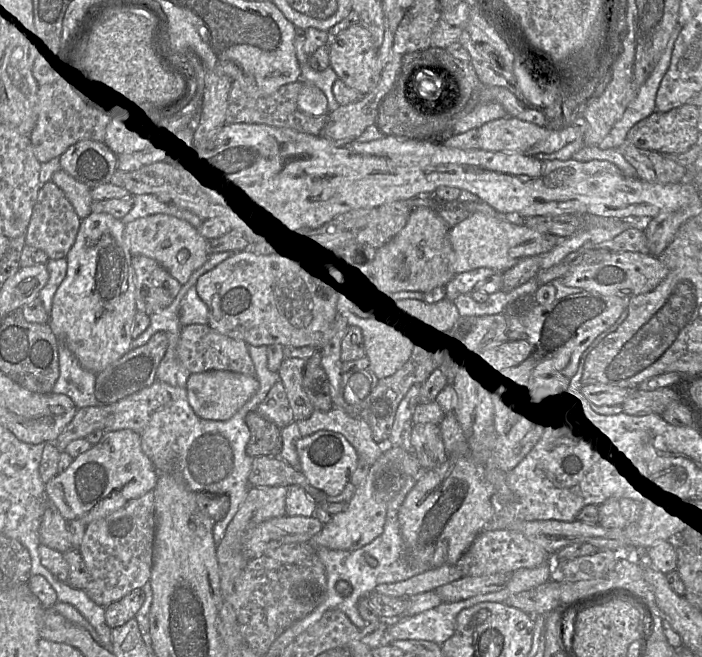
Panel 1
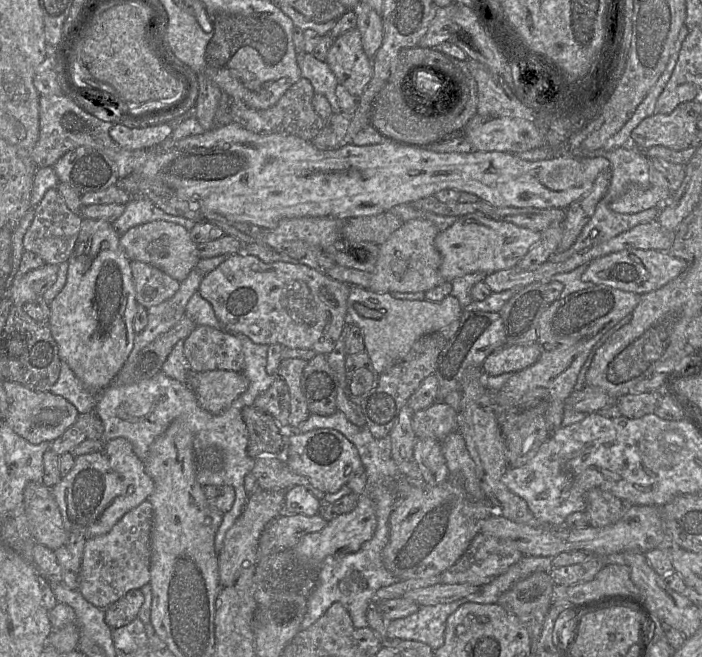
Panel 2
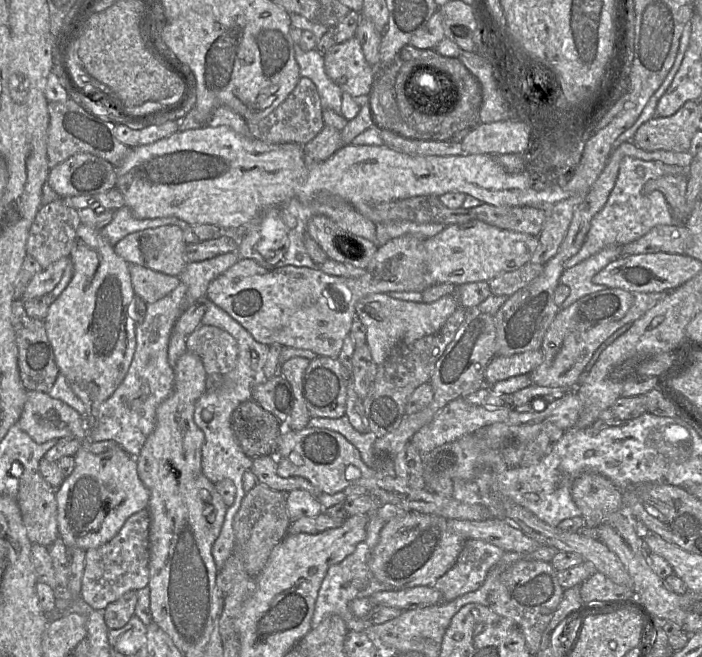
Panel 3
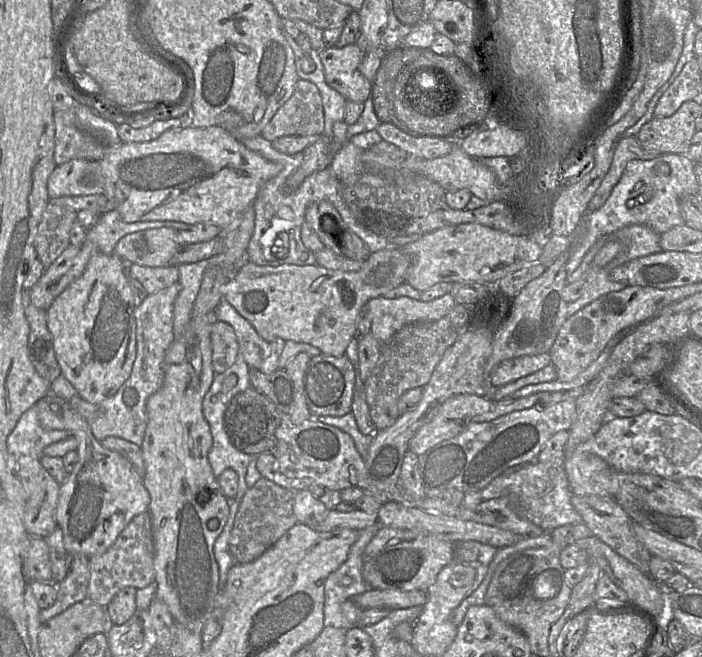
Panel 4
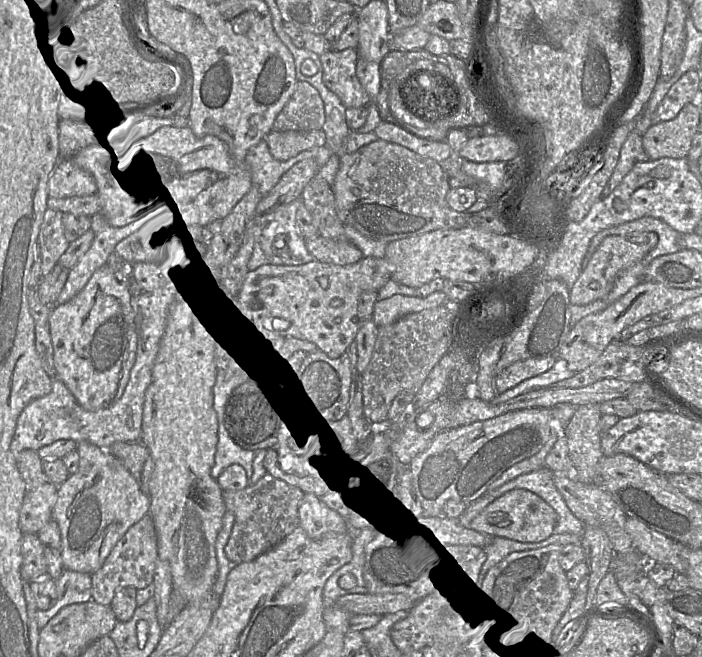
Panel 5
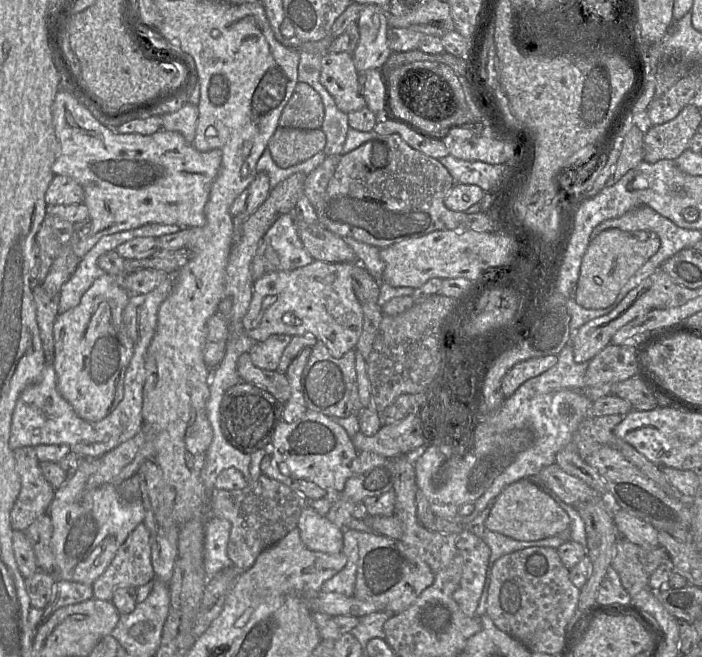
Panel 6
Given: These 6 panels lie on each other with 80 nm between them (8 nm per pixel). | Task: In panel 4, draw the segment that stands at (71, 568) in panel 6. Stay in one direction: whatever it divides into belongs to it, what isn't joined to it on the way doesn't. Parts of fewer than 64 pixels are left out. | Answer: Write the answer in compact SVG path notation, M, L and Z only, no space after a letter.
M49 393L35 405L44 429L68 431L77 441L78 461L59 487L56 508L65 549L69 555L82 554L88 558L100 555L114 544L133 517L148 512L149 493L130 463L118 453L105 449L94 438L84 418L66 400Z

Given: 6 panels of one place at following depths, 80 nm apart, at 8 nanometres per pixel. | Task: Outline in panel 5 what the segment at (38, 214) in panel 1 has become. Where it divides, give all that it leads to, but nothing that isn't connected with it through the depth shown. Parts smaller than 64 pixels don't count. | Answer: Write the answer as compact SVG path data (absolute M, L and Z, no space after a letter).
M47 209L40 226L37 244L40 248L42 278L51 272L66 252L69 242L64 235L63 213Z

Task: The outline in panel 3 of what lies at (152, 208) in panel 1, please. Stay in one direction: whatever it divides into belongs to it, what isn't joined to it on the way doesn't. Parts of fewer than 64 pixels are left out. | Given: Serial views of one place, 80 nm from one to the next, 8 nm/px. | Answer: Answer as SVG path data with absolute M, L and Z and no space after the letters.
M127 206L114 211L112 221L100 230L101 235L114 247L122 238L136 231L156 228L163 225L176 225L182 230L190 226L189 223L176 217L162 217L154 219L137 219Z

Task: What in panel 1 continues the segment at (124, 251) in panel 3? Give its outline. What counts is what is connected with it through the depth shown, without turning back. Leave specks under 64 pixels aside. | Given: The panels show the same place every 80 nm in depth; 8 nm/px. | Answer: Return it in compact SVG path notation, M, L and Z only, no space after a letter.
M166 214L139 218L125 225L124 239L132 256L146 256L159 263L181 285L209 258L207 239L184 220Z

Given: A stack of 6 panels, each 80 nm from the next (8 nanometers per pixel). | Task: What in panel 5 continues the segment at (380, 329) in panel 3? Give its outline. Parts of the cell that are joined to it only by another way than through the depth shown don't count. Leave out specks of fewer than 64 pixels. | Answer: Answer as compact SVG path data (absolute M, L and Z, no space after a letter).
M436 291L426 297L394 295L388 299L377 300L373 321L378 327L390 325L410 313L435 308L447 299L443 291Z

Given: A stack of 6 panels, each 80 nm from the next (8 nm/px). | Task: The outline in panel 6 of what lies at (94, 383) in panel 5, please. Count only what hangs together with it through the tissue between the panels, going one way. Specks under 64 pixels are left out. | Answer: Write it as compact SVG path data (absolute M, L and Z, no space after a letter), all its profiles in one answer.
M102 273L76 307L58 314L55 319L52 366L57 389L85 421L102 420L123 398L124 376L134 349L122 320L130 296L112 276Z

